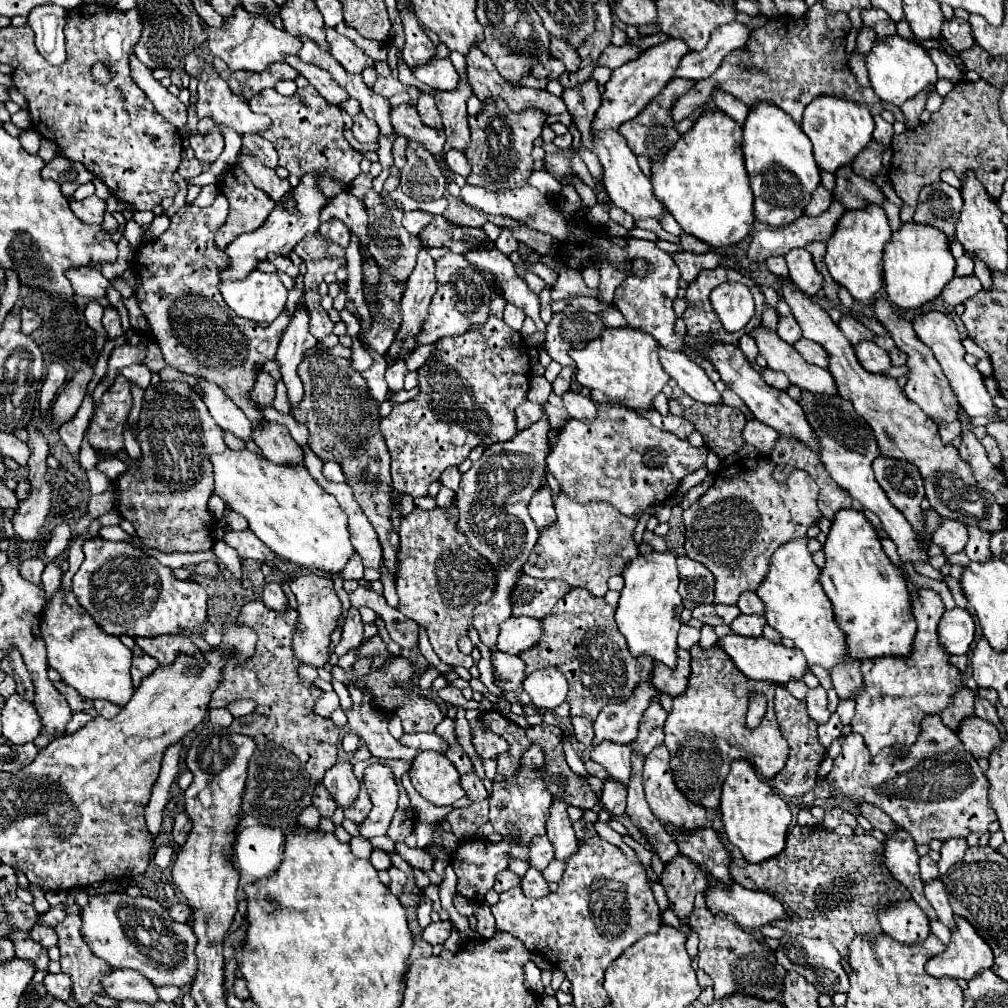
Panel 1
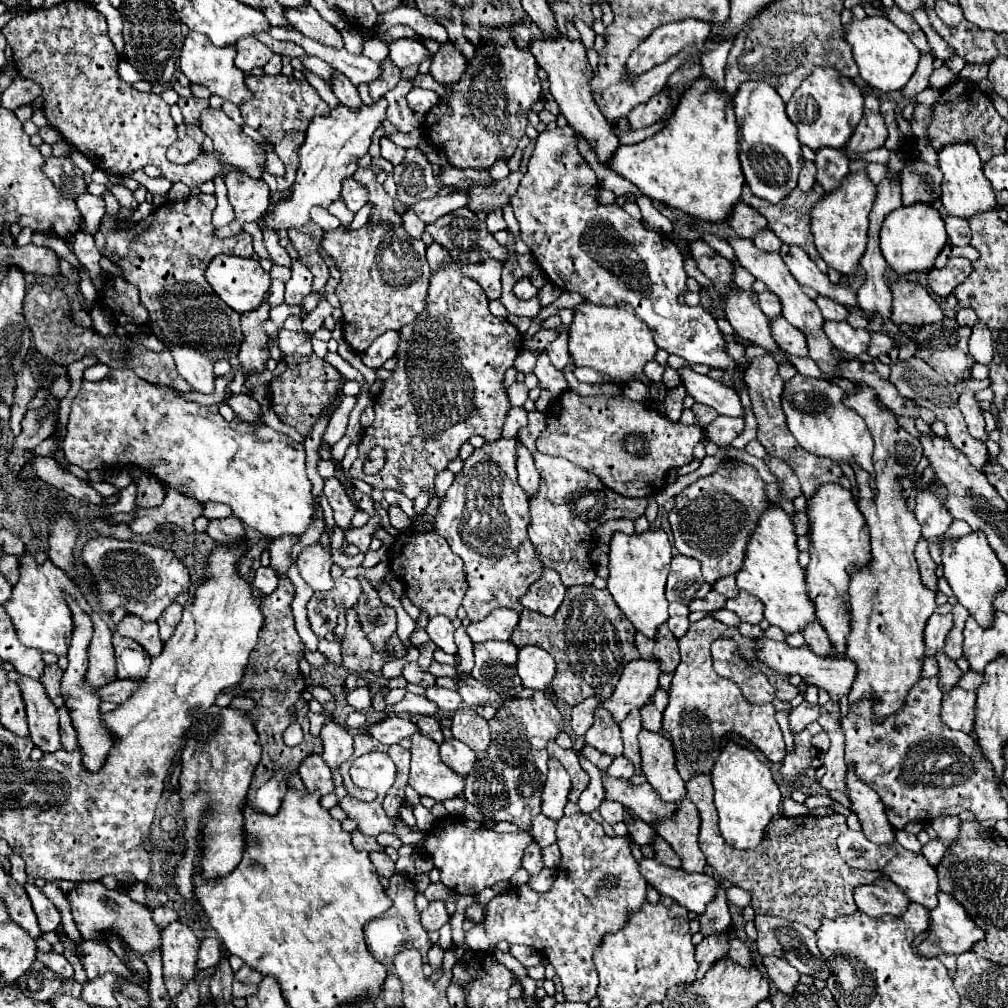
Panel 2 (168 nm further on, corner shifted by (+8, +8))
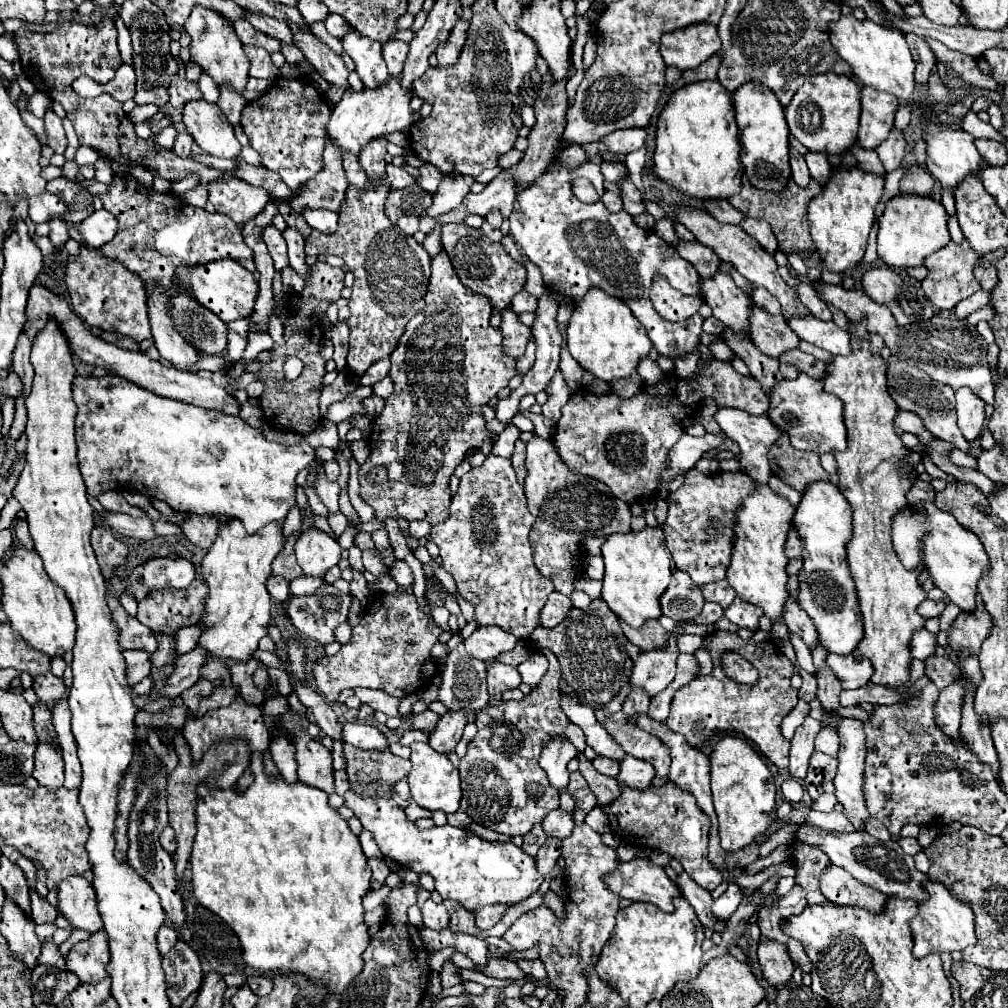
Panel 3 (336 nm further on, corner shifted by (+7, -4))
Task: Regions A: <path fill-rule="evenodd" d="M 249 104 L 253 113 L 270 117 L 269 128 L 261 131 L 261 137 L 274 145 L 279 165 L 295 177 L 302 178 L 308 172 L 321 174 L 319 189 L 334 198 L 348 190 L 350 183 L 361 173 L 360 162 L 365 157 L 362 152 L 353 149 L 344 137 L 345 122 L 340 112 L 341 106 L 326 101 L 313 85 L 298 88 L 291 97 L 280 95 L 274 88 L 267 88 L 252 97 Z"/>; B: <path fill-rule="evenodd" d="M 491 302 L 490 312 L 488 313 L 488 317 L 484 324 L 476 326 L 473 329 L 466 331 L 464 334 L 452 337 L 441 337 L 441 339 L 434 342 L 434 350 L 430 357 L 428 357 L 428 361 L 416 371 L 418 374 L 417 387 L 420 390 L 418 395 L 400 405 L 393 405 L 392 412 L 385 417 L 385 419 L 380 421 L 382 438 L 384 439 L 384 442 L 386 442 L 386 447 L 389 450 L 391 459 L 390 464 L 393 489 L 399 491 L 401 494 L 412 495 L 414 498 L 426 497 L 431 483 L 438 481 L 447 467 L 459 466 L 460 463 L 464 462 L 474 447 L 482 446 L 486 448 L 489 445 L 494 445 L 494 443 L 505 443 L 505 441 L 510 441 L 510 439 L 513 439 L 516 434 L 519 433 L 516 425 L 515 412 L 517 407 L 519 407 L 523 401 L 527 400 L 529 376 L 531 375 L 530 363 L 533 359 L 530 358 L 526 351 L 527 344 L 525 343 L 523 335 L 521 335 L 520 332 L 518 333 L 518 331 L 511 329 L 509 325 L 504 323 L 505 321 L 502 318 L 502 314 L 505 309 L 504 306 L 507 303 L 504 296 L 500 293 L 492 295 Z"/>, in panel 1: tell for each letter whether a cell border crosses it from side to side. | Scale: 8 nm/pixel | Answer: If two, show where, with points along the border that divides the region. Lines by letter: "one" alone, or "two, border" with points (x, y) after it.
A: one
B: one

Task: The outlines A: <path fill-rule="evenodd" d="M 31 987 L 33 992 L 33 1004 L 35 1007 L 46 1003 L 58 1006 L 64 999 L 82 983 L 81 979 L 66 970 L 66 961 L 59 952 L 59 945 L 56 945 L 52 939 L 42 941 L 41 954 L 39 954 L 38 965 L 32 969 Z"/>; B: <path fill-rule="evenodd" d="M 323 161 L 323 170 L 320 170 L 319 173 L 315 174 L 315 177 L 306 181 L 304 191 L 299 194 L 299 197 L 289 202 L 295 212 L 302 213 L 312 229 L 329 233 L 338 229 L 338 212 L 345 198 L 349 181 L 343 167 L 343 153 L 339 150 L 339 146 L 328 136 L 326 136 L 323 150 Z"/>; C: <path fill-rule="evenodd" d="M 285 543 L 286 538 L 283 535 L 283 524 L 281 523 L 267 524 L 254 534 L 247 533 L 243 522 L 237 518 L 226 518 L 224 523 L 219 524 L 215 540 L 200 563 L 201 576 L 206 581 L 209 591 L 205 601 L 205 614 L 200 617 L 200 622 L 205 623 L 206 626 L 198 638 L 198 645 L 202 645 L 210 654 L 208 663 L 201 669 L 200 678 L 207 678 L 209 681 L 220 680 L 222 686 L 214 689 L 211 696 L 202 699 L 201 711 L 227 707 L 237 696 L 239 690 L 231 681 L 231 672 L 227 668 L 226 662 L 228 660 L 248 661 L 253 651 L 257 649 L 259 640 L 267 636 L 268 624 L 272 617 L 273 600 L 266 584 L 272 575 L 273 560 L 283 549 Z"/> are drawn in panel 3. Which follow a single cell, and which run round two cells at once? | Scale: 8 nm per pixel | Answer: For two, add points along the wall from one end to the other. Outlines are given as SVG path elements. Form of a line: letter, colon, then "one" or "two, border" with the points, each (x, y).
A: two, border (38, 964), (54, 965), (65, 969)
B: two, border (301, 212), (306, 207), (327, 208), (337, 212)
C: one

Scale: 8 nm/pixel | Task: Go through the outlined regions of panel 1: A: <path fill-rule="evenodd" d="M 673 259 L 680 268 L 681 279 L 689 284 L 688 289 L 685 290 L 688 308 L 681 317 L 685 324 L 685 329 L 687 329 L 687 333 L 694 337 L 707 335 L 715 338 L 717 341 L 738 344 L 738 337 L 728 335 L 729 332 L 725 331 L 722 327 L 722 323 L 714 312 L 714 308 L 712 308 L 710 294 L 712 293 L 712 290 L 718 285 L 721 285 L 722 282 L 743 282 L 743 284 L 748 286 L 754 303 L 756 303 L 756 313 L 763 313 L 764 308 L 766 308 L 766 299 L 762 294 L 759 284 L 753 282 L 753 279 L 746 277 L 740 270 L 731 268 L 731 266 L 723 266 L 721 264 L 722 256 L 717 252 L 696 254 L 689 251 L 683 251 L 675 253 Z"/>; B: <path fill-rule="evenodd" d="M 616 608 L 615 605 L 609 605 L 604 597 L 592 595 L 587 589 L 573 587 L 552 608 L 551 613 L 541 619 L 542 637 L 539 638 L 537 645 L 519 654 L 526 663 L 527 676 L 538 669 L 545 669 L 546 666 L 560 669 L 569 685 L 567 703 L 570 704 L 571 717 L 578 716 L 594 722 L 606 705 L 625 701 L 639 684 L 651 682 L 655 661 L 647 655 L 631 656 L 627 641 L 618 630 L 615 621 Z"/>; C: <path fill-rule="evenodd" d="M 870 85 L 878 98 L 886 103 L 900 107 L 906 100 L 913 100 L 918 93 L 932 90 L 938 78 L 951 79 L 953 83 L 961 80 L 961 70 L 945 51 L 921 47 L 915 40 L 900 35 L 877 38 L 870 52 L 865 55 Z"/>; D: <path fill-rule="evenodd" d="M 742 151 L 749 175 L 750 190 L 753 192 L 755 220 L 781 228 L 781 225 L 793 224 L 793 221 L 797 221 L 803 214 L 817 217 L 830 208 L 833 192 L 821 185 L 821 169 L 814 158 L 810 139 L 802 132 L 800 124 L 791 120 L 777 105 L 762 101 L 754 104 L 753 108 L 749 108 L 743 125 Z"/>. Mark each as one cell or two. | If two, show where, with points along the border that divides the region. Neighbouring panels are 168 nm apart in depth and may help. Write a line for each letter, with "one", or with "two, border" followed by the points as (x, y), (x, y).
A: two, border (721, 264), (704, 268), (689, 284)
B: one
C: two, border (927, 50), (935, 65), (938, 77)
D: two, border (820, 185), (811, 193), (804, 209), (805, 213)

